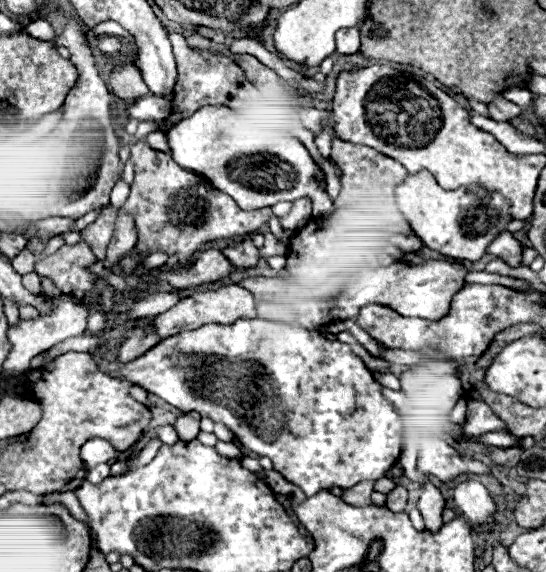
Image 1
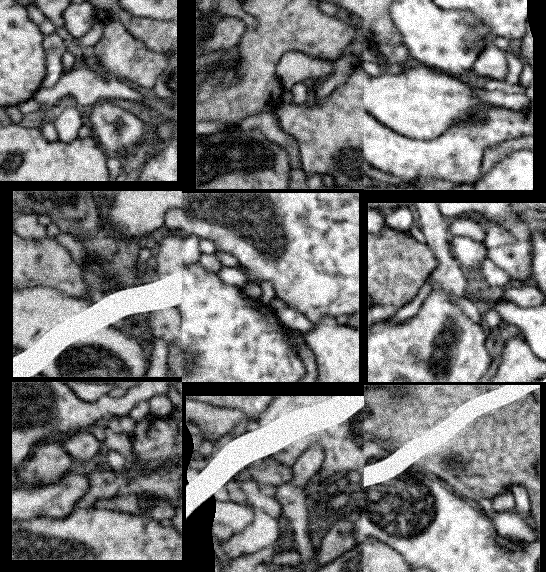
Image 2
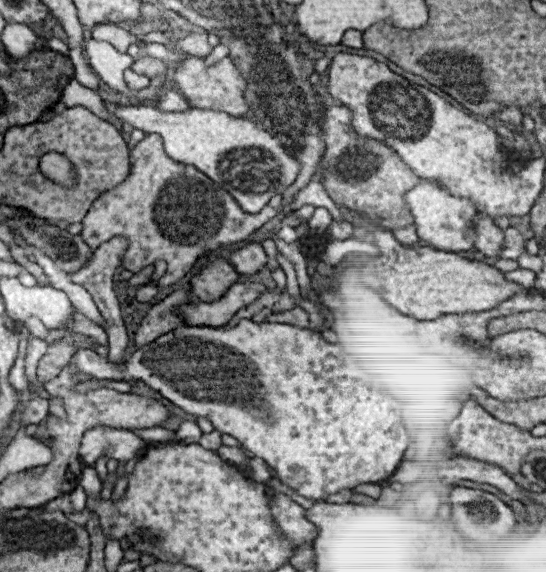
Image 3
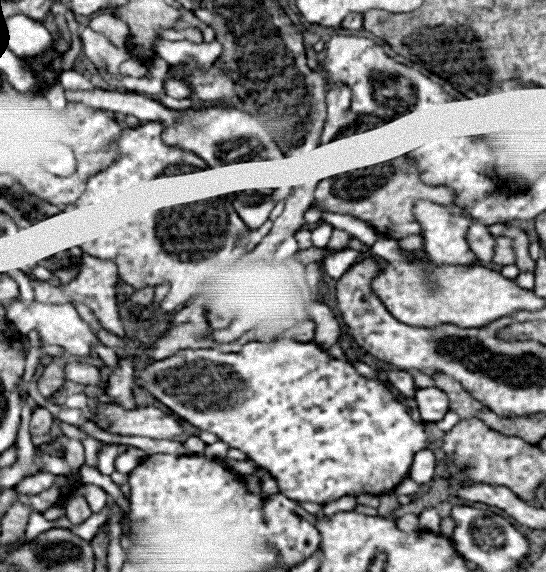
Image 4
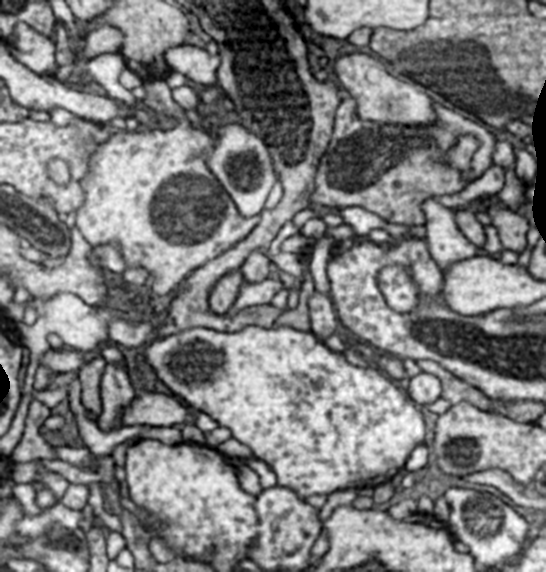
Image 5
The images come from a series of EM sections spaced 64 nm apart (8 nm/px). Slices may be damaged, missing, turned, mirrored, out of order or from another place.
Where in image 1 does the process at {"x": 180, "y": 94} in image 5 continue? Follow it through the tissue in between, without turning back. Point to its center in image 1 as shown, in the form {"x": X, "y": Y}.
{"x": 149, "y": 108}

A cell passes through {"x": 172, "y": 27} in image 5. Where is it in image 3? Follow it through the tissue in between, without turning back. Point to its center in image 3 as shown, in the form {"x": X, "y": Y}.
{"x": 150, "y": 20}

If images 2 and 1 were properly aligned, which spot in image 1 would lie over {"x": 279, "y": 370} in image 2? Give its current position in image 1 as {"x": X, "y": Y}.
{"x": 275, "y": 545}

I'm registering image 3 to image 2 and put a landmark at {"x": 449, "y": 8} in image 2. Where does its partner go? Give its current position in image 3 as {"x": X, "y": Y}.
{"x": 457, "y": 191}

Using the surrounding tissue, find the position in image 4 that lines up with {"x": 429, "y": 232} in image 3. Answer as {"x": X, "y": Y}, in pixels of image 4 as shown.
{"x": 432, "y": 242}

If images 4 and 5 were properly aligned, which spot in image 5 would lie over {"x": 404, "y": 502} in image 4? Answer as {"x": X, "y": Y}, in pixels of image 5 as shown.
{"x": 401, "y": 489}

